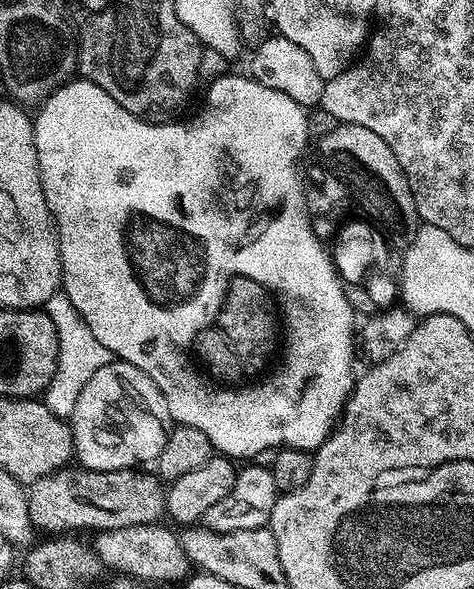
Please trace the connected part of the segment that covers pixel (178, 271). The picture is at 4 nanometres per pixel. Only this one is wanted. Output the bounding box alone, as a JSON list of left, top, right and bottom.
[33,76,357,459]

